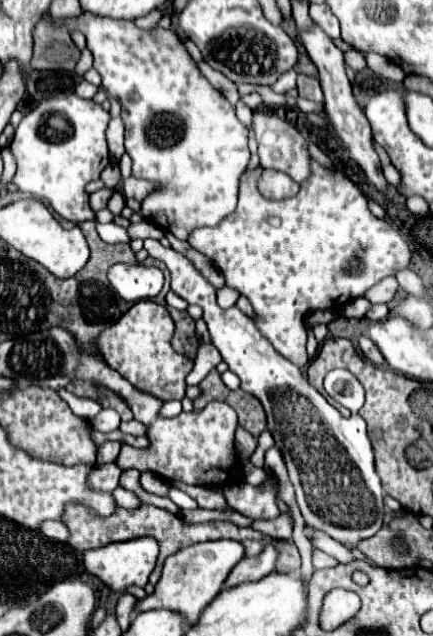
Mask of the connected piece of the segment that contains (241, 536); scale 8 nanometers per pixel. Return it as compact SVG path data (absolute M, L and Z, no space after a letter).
M69 504L69 508L65 508L65 520L63 524L69 528L71 538L69 538L69 546L75 550L91 550L97 546L107 546L111 542L123 542L123 540L131 540L131 538L139 538L139 536L153 536L157 538L159 546L161 546L161 556L157 560L157 568L153 570L149 584L157 584L161 578L161 570L163 570L163 562L173 556L175 552L179 552L181 548L187 548L191 544L197 542L209 542L209 540L221 540L221 538L231 538L237 540L241 544L245 544L245 556L257 556L257 552L261 552L261 544L265 544L265 540L269 540L269 536L255 532L251 528L241 528L233 522L223 522L223 520L215 520L215 522L205 522L205 524L183 524L183 520L179 520L179 516L169 514L167 510L155 508L145 504L145 508L137 508L137 510L125 510L117 506L117 512L109 518L97 518L97 516L89 516L89 512L85 512L85 508L81 508L81 504Z

